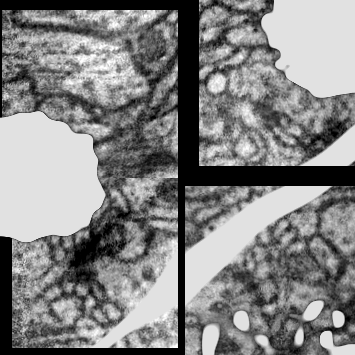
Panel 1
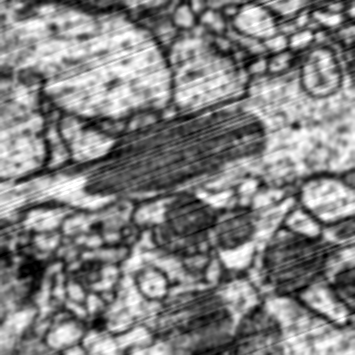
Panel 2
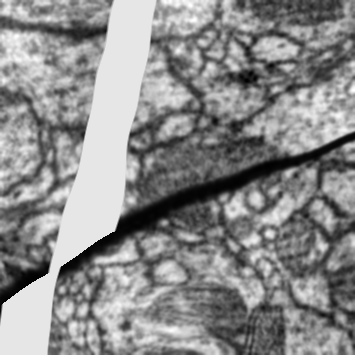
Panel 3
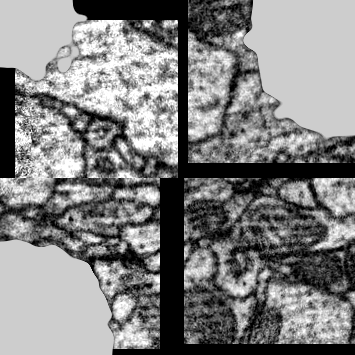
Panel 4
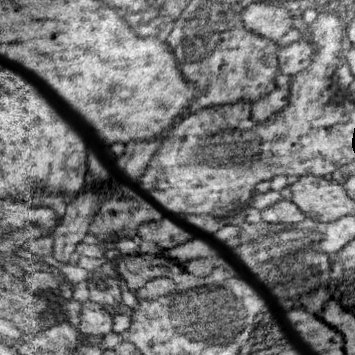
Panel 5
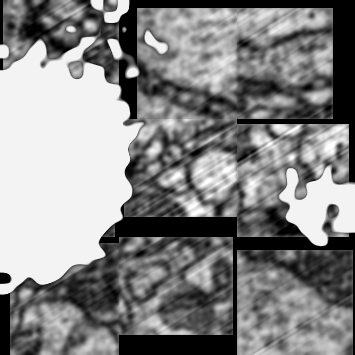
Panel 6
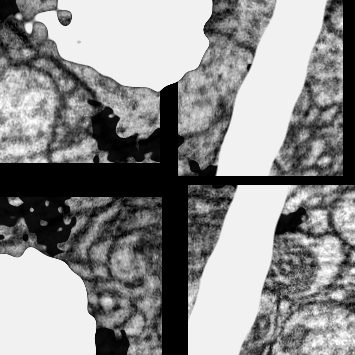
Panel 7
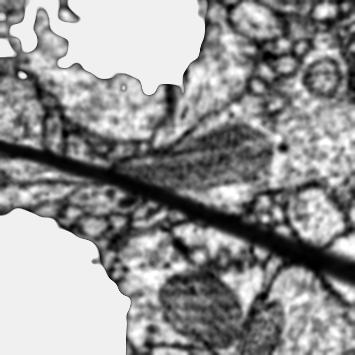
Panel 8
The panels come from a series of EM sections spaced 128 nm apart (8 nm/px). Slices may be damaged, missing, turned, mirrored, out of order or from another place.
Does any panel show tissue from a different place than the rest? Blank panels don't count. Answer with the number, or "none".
none

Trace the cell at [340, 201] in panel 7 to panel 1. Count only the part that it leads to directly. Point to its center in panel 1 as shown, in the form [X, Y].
[344, 225]

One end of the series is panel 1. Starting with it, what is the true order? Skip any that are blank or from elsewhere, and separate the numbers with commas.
1, 3, 2, 8, 5, 4, 6, 7

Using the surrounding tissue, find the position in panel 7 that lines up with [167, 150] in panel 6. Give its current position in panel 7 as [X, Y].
[310, 193]

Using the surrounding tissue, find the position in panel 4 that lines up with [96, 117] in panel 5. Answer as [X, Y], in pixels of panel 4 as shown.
[131, 116]

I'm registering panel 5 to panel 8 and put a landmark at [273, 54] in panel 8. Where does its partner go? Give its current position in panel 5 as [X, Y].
[271, 55]

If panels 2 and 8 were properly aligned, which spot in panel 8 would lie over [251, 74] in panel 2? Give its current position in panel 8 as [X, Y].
[238, 85]

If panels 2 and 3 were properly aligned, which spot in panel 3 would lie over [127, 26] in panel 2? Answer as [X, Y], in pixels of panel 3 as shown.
[159, 46]

